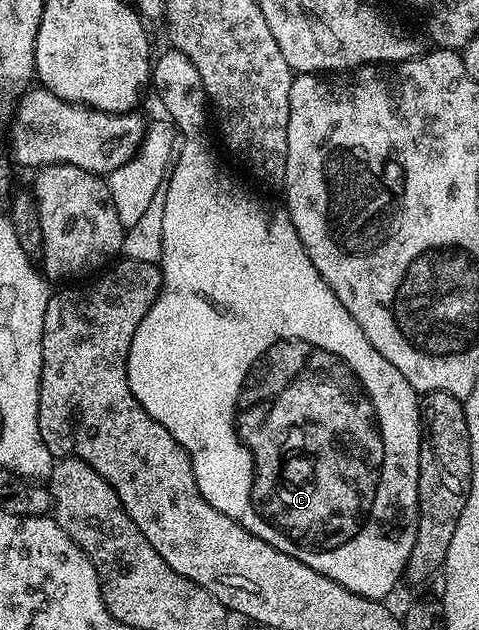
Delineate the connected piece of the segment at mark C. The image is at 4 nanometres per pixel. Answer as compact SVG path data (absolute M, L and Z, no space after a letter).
M174 46L168 47L168 52L163 52L160 56L158 53L154 57L149 84L152 89L155 87L156 98L168 112L164 113L185 137L185 146L174 157L166 177L168 193L165 194L165 214L162 219L163 289L159 291L149 314L141 318L141 326L137 326L133 334L127 359L129 390L133 390L137 402L141 402L149 418L161 422L161 426L165 426L165 430L169 430L169 434L173 434L175 441L187 451L193 466L195 484L216 510L236 520L257 538L269 542L269 546L305 562L305 566L345 586L345 590L353 590L353 594L361 594L370 600L386 601L386 596L394 590L395 583L404 579L409 554L417 538L420 397L415 388L405 382L401 370L397 370L393 362L377 354L369 338L365 338L361 326L357 326L349 310L341 306L337 294L333 294L321 274L317 274L317 266L313 266L286 207L263 205L261 197L246 192L233 177L223 173L218 158L211 153L210 138L203 133L203 127L207 124L209 101L193 62L189 62L189 58L185 58L185 54L178 52Z

